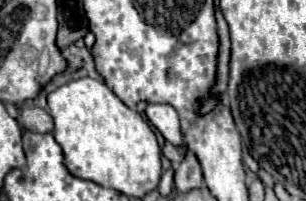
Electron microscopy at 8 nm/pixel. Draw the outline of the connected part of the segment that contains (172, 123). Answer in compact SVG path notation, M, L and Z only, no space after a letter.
M149 104L145 110L149 122L163 134L165 140L169 140L173 146L183 146L183 134L179 126L177 110L169 104Z

